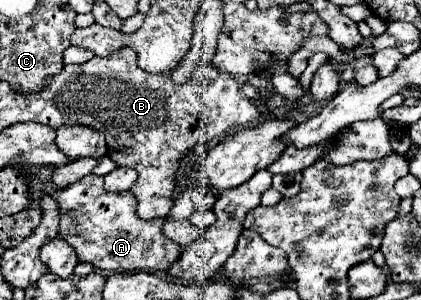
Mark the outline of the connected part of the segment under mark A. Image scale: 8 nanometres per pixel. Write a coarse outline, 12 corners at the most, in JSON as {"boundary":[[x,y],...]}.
{"boundary":[[102,176],[56,192],[60,238],[104,272],[168,270],[182,248],[164,218]]}

